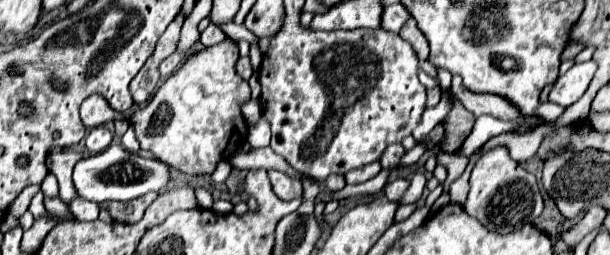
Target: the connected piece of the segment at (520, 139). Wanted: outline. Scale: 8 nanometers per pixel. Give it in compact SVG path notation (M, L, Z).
M556 120L554 122L544 122L544 124L540 124L538 128L526 132L526 134L500 134L500 136L488 140L482 146L480 154L486 154L488 150L492 150L496 146L506 146L510 156L516 162L524 162L524 160L528 160L536 154L536 150L540 148L540 142L544 138L544 130L548 130L548 126L556 126Z

